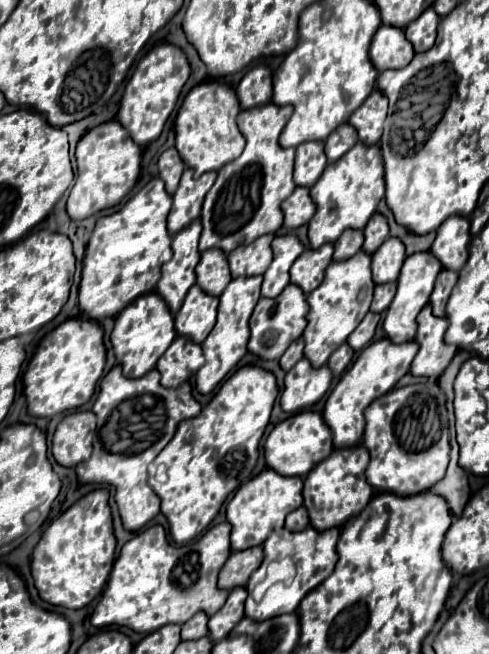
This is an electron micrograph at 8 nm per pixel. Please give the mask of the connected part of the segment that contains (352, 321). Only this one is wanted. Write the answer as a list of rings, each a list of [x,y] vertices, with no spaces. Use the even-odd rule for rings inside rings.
[[[359,250],[355,256],[341,260],[341,262],[331,262],[325,270],[323,282],[307,294],[307,302],[311,306],[307,314],[307,328],[303,332],[305,340],[305,358],[313,364],[313,368],[319,368],[327,364],[331,352],[339,348],[347,340],[347,336],[357,328],[359,320],[369,312],[369,304],[373,298],[373,280],[371,280],[371,256],[363,250]],[[365,288],[365,298],[359,298],[359,290]]]

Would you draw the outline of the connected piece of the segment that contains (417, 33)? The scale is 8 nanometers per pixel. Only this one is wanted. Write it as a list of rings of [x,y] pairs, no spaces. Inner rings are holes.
[[[427,8],[417,20],[413,20],[407,28],[407,40],[413,44],[415,52],[425,52],[435,44],[435,36],[437,36],[437,24],[439,24],[439,16],[433,8]]]

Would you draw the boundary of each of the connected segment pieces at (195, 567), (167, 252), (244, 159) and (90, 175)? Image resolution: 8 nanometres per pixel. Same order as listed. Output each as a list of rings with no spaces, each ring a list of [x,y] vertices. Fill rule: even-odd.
[[[223,522],[223,524],[217,524],[211,530],[207,530],[199,540],[193,540],[185,546],[175,548],[167,542],[163,526],[155,524],[155,526],[141,530],[121,548],[121,554],[115,560],[113,570],[109,574],[107,588],[105,588],[97,608],[91,614],[91,624],[97,628],[117,624],[117,626],[127,626],[135,632],[149,634],[165,624],[185,624],[197,612],[205,612],[207,616],[213,616],[225,604],[227,594],[229,594],[227,590],[217,588],[217,574],[231,554],[229,532],[231,532],[231,524]]]
[[[161,178],[147,182],[121,210],[101,216],[95,224],[83,258],[83,274],[79,284],[79,308],[93,320],[117,316],[131,300],[153,292],[161,278],[161,266],[171,260],[171,236],[167,232],[167,214],[171,196],[165,192]]]
[[[265,104],[251,110],[241,110],[237,116],[237,126],[247,140],[247,146],[239,158],[225,164],[217,174],[213,188],[207,192],[201,222],[203,232],[199,240],[199,250],[219,248],[225,254],[235,250],[239,244],[251,244],[255,238],[277,232],[283,224],[281,202],[295,190],[293,182],[293,162],[295,148],[283,148],[279,144],[279,134],[291,118],[291,104],[277,106]]]
[[[115,120],[111,122],[105,122],[105,124],[99,124],[95,126],[93,130],[89,130],[77,144],[77,180],[75,180],[75,186],[71,188],[71,194],[67,198],[67,212],[73,220],[83,220],[99,210],[105,210],[105,208],[111,208],[115,204],[119,204],[127,194],[129,190],[135,186],[137,178],[139,178],[139,170],[141,170],[141,148],[131,140],[129,132]]]

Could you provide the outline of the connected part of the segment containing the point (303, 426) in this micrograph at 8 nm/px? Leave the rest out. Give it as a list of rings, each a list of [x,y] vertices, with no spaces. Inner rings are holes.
[[[299,412],[283,422],[279,422],[265,440],[265,460],[267,466],[279,472],[281,476],[305,476],[315,464],[325,460],[333,452],[333,438],[331,430],[327,428],[325,420],[317,412]]]

